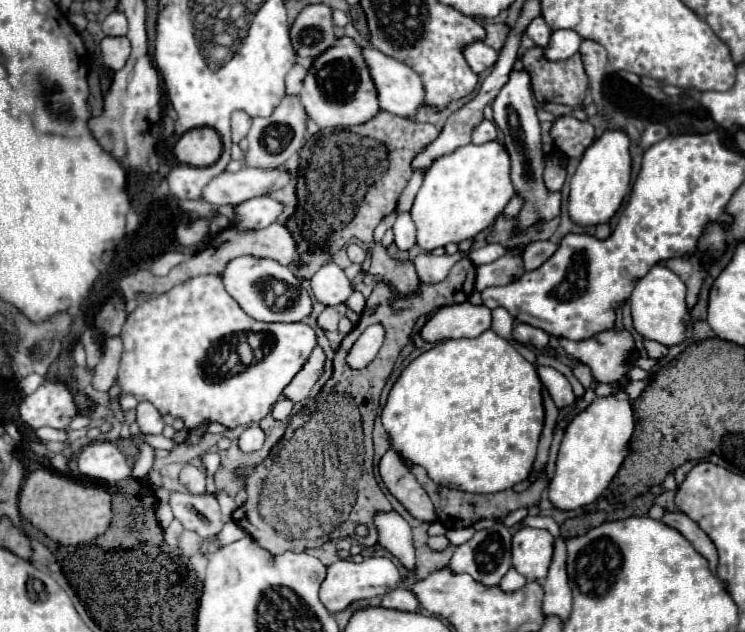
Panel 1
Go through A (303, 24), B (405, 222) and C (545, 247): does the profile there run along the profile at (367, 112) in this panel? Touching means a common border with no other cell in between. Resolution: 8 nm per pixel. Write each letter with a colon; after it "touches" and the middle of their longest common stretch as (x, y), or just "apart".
A: touches (325, 50)
B: apart
C: apart

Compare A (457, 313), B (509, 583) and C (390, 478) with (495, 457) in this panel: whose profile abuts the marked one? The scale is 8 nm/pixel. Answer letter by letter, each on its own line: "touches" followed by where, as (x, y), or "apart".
A: touches (465, 337)
B: apart
C: touches (401, 455)

